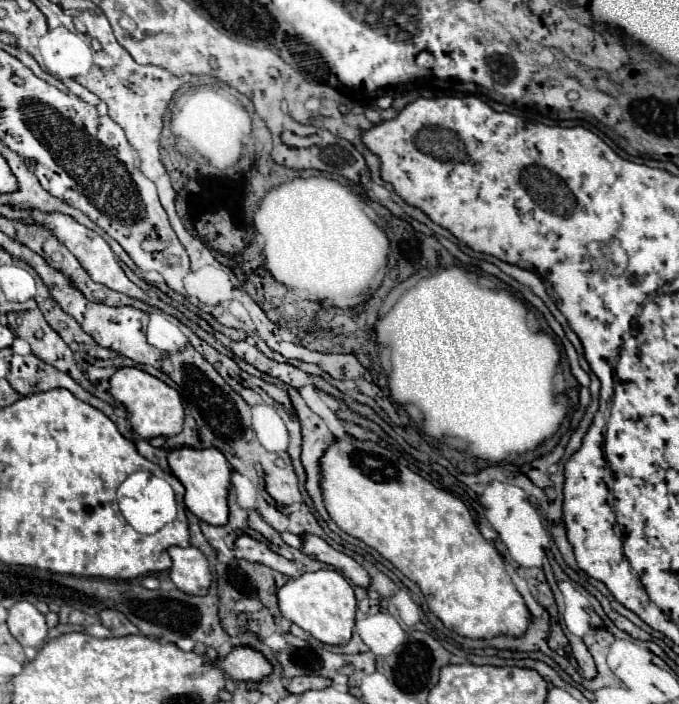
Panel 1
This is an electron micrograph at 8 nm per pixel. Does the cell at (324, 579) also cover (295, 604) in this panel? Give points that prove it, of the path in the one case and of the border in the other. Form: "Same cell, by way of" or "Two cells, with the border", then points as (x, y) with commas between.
Same cell, by way of (310, 591)

